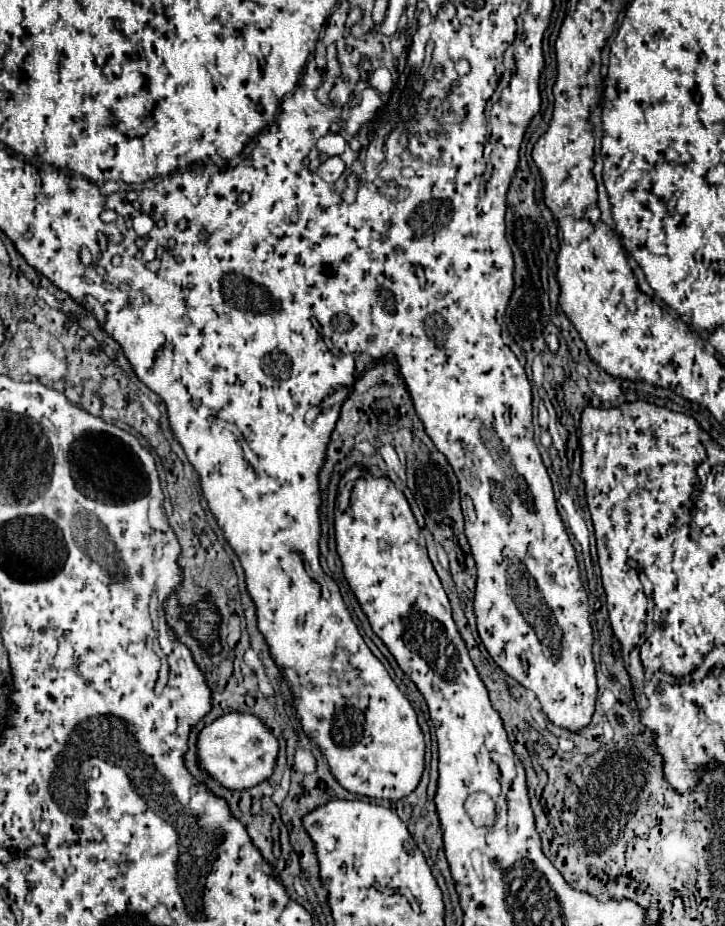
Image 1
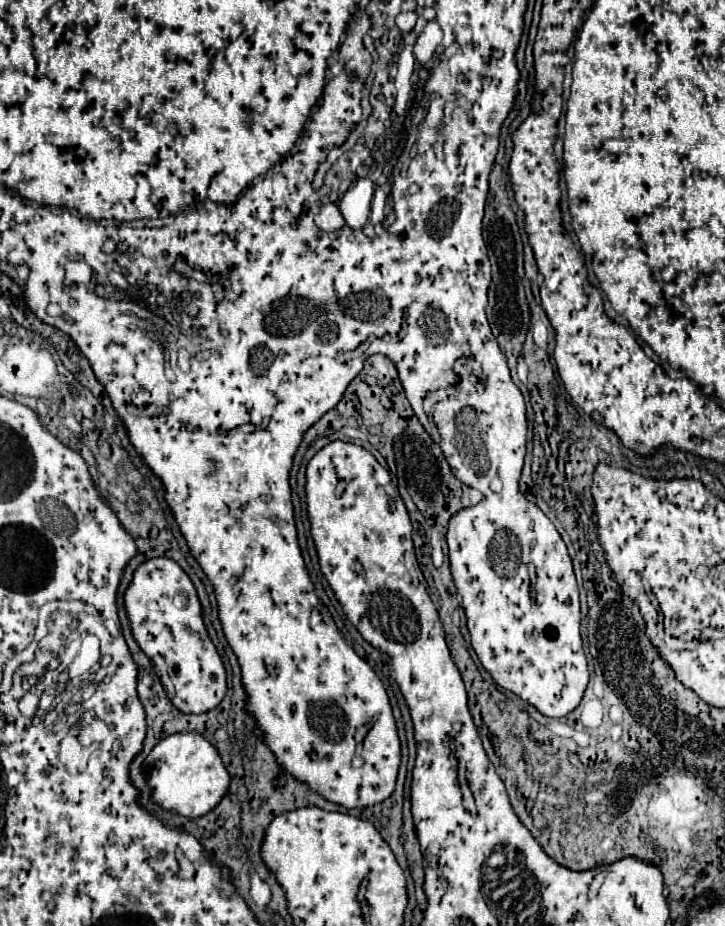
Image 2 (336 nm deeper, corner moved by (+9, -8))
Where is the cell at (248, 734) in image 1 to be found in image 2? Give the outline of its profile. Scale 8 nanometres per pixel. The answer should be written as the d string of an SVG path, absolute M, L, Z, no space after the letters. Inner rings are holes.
M174 733L164 737L148 755L146 763L150 765L148 783L154 789L152 799L164 809L172 809L188 819L202 817L210 813L230 787L230 773L218 753L218 749L200 733Z

